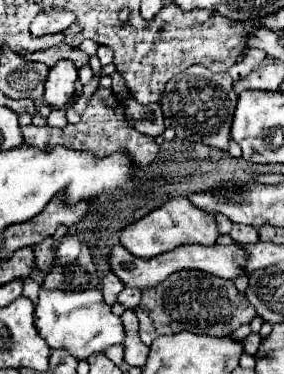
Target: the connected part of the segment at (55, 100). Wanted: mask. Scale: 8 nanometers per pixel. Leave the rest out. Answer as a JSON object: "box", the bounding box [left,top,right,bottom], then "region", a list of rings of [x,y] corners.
{"box":[43,59,77,109],"region":[[[61,59],[53,67],[49,67],[43,95],[45,103],[53,109],[65,107],[75,93],[75,81],[77,81],[77,67],[71,61]]]}

